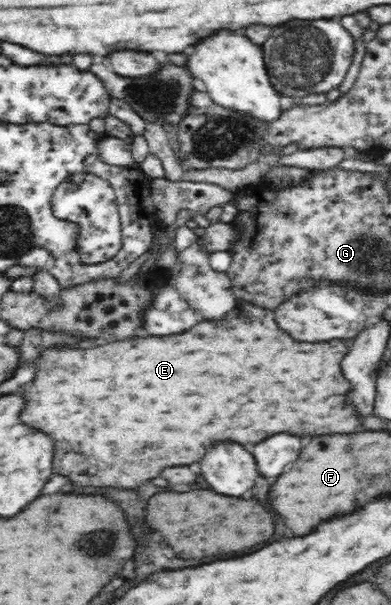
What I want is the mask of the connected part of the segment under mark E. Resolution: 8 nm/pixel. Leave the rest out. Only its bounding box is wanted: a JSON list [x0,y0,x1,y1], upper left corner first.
[18,301,354,491]

